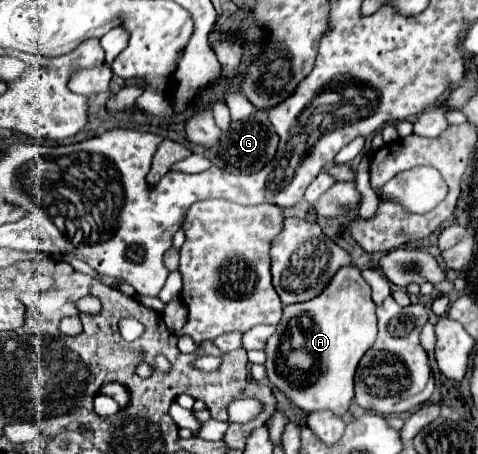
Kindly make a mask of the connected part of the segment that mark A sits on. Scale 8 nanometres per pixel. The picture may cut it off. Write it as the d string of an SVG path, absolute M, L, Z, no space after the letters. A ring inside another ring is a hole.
M355 265L341 267L313 301L285 305L277 331L265 343L267 377L299 409L331 409L343 415L353 401L353 375L359 359L377 339L377 317L369 285Z

